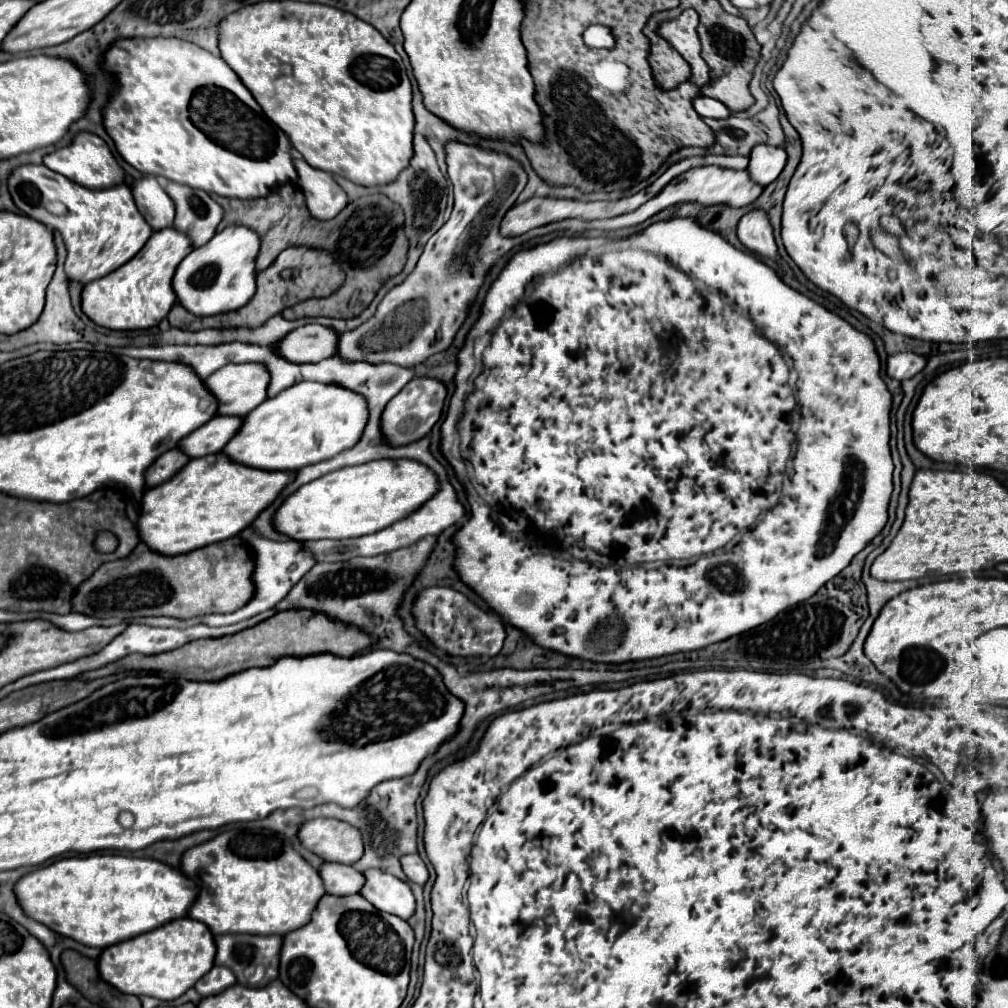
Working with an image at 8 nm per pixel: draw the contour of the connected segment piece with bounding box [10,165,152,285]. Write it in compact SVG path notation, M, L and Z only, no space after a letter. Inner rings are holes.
M22 165L10 175L10 193L18 209L22 209L28 217L62 233L68 251L64 271L70 281L86 285L102 279L128 263L152 235L152 227L138 213L132 189L128 185L88 189L66 179L64 175L58 175L56 171L50 171L46 165ZM52 201L64 203L68 213L64 217L56 217L46 211L46 205Z

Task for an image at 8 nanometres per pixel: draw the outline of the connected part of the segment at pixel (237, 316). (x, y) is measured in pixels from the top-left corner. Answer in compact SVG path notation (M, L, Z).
M288 247L284 249L278 259L264 271L256 275L256 293L254 297L236 311L214 315L214 317L198 317L186 311L182 305L174 305L168 313L168 321L172 327L180 327L186 331L198 331L206 327L222 329L222 327L254 327L262 325L262 321L282 313L286 307L292 307L300 301L306 301L310 297L326 297L332 291L336 291L344 281L342 269L336 265L336 261L322 249L310 249L310 247Z

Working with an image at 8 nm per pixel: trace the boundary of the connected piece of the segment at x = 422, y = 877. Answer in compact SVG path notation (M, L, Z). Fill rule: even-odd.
M420 855L402 857L402 869L412 883L424 885L428 881L428 869L426 869L426 863L420 859Z

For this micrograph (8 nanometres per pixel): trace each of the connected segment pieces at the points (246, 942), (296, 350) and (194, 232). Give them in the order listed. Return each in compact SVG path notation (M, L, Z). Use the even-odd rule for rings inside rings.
M222 935L216 937L216 965L228 967L238 983L244 983L244 969L252 963L266 967L264 983L278 977L282 937L250 937L250 935Z
M304 325L276 343L294 363L318 363L338 351L338 331L324 325Z
M168 183L166 193L176 203L174 229L186 233L194 247L210 241L222 221L222 207L202 189Z

